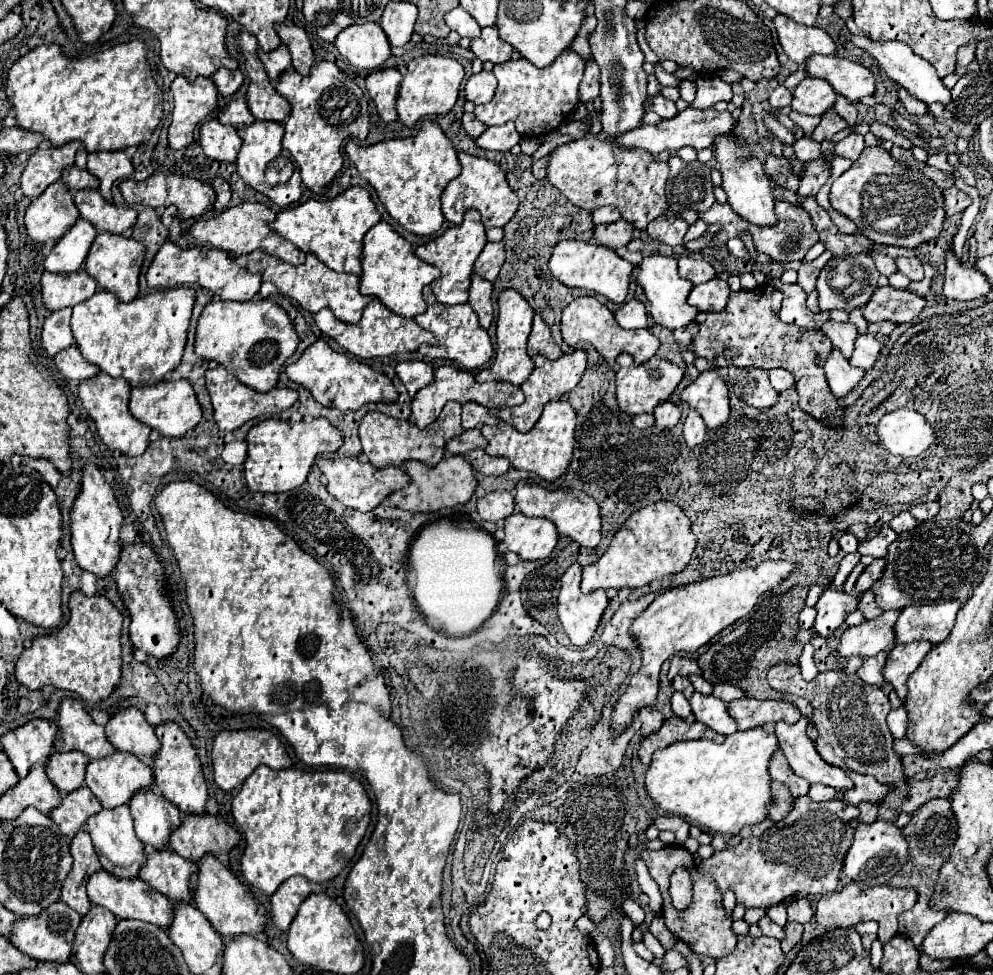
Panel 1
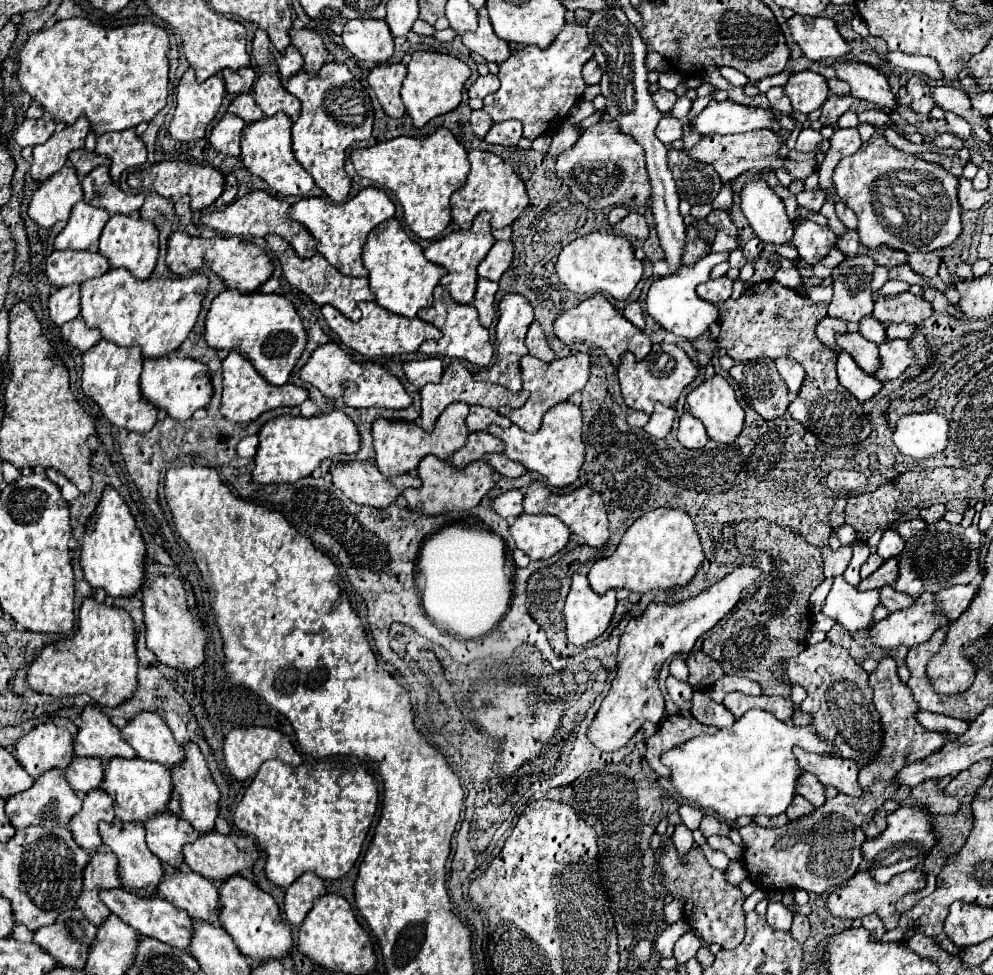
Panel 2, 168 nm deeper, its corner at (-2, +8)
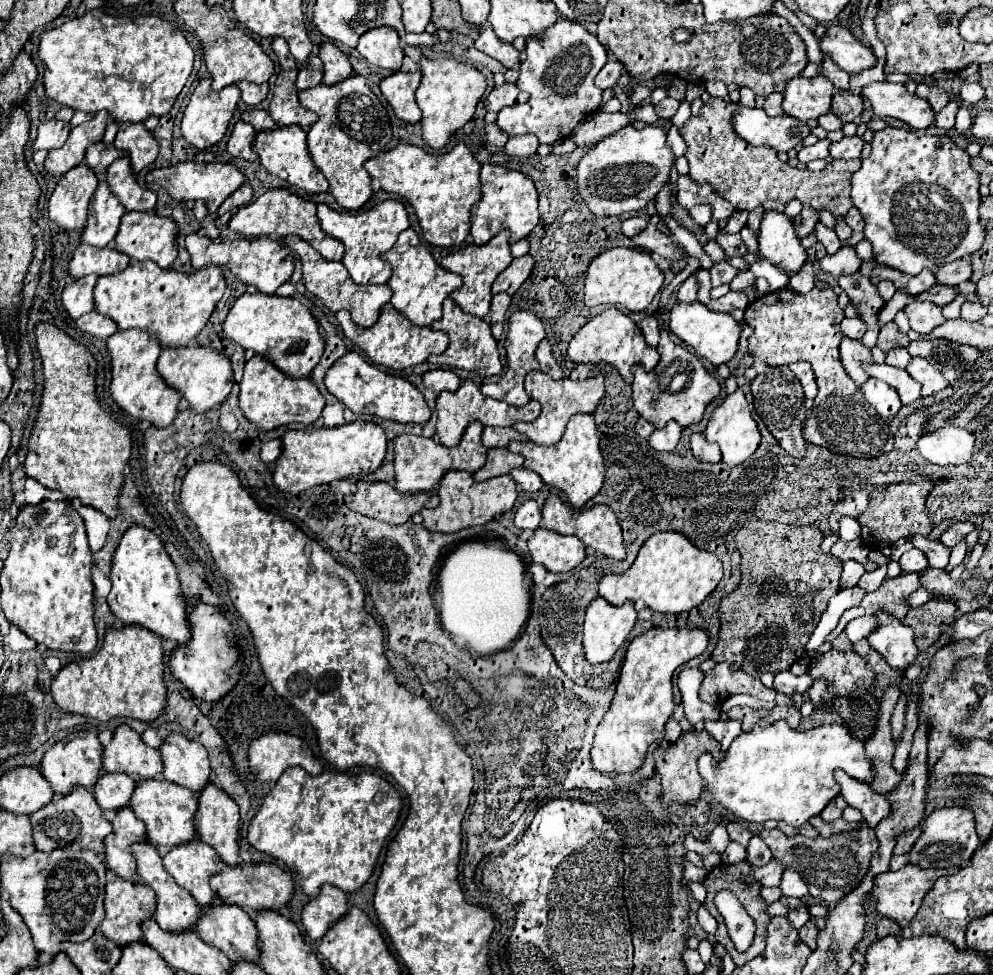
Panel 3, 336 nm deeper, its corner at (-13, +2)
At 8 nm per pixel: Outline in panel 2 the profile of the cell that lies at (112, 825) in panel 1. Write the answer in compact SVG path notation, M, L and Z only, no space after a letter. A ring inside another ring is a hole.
M99 822L99 836L101 836L103 844L109 846L119 860L117 876L121 880L121 886L127 888L127 892L133 892L137 896L147 896L147 894L155 892L157 882L163 876L163 864L147 848L143 824L141 822L111 822L111 824L109 822Z

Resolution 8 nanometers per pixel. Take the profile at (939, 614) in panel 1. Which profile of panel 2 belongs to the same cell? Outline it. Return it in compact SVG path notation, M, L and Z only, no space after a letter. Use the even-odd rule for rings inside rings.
M967 584L967 586L951 586L935 594L935 610L941 612L949 622L957 620L969 602L973 600L973 592L977 592L977 586Z

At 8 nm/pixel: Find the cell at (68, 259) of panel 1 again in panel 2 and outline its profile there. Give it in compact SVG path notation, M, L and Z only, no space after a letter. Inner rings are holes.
M79 202L77 208L73 208L67 226L55 238L55 250L95 250L107 220L109 214L103 208Z

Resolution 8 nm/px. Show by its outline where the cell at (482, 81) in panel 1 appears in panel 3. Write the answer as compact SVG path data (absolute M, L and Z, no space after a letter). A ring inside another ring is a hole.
M516 84L496 86L484 100L486 110L492 110L492 112L500 112L506 106L516 106L516 104L524 104L524 102L528 102L528 94L522 92Z

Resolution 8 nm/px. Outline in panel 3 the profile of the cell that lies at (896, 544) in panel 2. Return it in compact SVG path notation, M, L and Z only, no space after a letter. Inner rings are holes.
M916 548L904 552L898 562L900 562L900 566L902 566L904 572L918 572L920 574L920 572L924 572L928 568L926 556L920 550L916 550Z

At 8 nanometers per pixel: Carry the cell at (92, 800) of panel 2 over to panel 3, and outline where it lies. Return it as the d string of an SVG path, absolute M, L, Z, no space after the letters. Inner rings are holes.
M130 808L118 810L116 818L112 822L114 834L110 834L104 840L106 846L106 862L108 866L126 880L140 882L140 876L136 874L136 858L130 852L130 846L134 842L146 842L146 826L140 822Z

